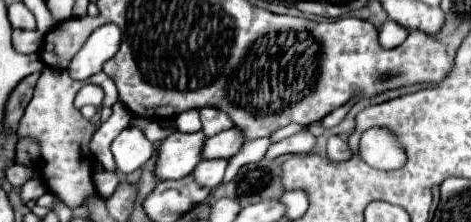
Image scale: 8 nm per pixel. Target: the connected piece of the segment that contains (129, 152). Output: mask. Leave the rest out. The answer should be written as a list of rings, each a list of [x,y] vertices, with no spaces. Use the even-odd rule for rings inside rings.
[[[129,125],[115,137],[111,151],[117,163],[117,171],[133,173],[151,159],[155,147],[139,127]]]

